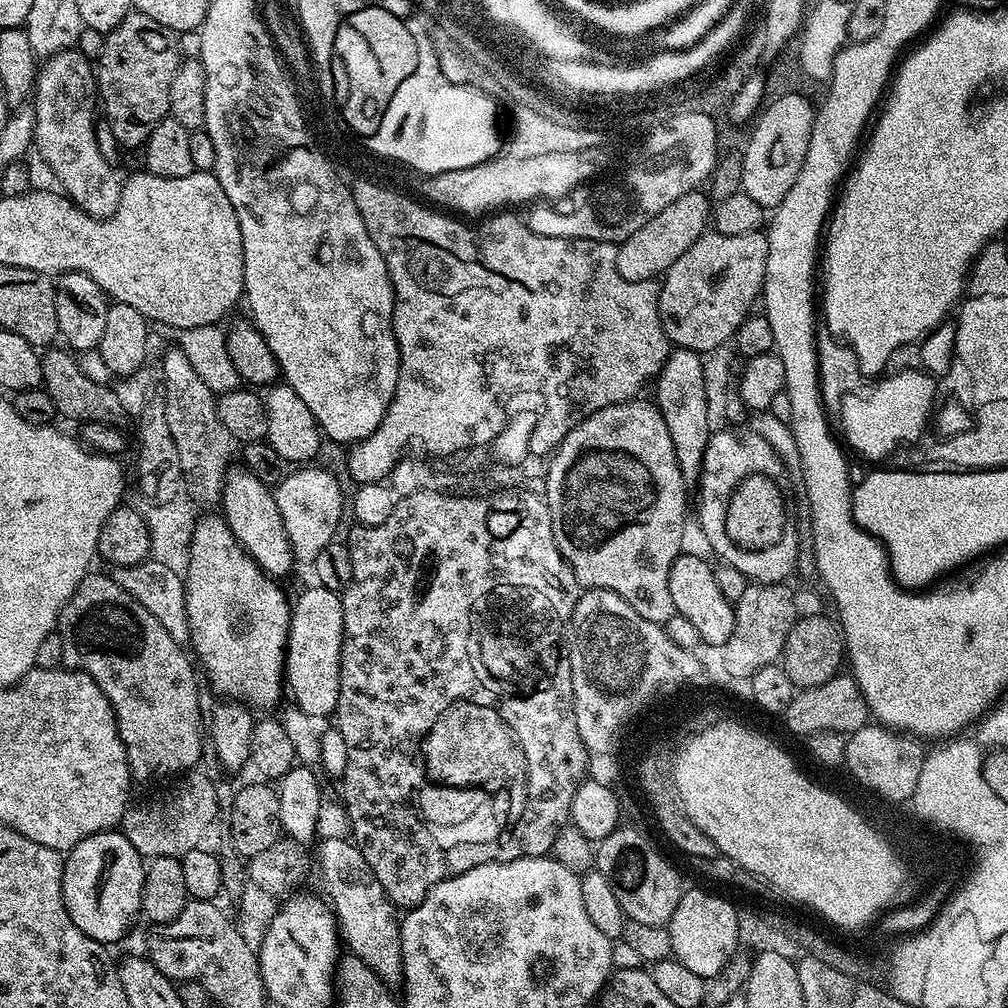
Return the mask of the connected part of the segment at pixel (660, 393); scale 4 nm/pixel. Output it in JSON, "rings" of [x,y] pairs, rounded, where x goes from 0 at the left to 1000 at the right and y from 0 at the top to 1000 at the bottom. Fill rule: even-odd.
{"rings":[[[671,345],[664,348],[661,359],[649,378],[649,400],[661,419],[661,427],[665,427],[675,469],[683,482],[689,481],[694,475],[696,454],[700,450],[702,436],[708,428],[706,417],[702,414],[702,377],[698,374],[698,357],[699,354],[693,349]]]}

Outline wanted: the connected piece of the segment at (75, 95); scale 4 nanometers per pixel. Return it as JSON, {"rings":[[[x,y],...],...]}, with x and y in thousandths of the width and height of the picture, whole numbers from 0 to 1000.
{"rings":[[[79,50],[59,52],[39,64],[36,85],[30,96],[30,110],[36,122],[32,133],[34,151],[44,158],[45,165],[60,182],[58,187],[63,193],[85,212],[104,218],[117,204],[121,179],[115,176],[116,168],[103,160],[97,149],[96,107],[93,63]]]}

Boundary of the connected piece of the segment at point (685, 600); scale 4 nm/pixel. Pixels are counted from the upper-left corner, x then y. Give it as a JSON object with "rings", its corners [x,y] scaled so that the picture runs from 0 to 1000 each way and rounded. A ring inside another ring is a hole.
{"rings":[[[677,550],[665,562],[665,593],[669,593],[671,610],[682,613],[692,625],[699,640],[716,641],[728,629],[730,604],[714,584],[711,564],[705,563],[694,552]]]}

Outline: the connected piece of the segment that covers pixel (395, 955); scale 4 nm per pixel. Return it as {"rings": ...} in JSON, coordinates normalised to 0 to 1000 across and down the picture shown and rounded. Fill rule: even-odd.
{"rings":[[[325,831],[317,838],[319,838],[318,841],[313,845],[313,865],[317,868],[318,882],[316,881],[316,884],[324,890],[329,898],[335,925],[344,943],[350,948],[359,950],[363,954],[363,958],[367,958],[367,962],[371,962],[371,966],[375,966],[375,970],[381,976],[396,977],[401,967],[401,955],[399,954],[399,935],[397,934],[397,913],[393,898],[383,887],[379,875],[375,875],[375,871],[371,871],[371,863],[367,863],[363,851],[359,851],[359,847],[353,842],[353,838],[348,832]]]}

